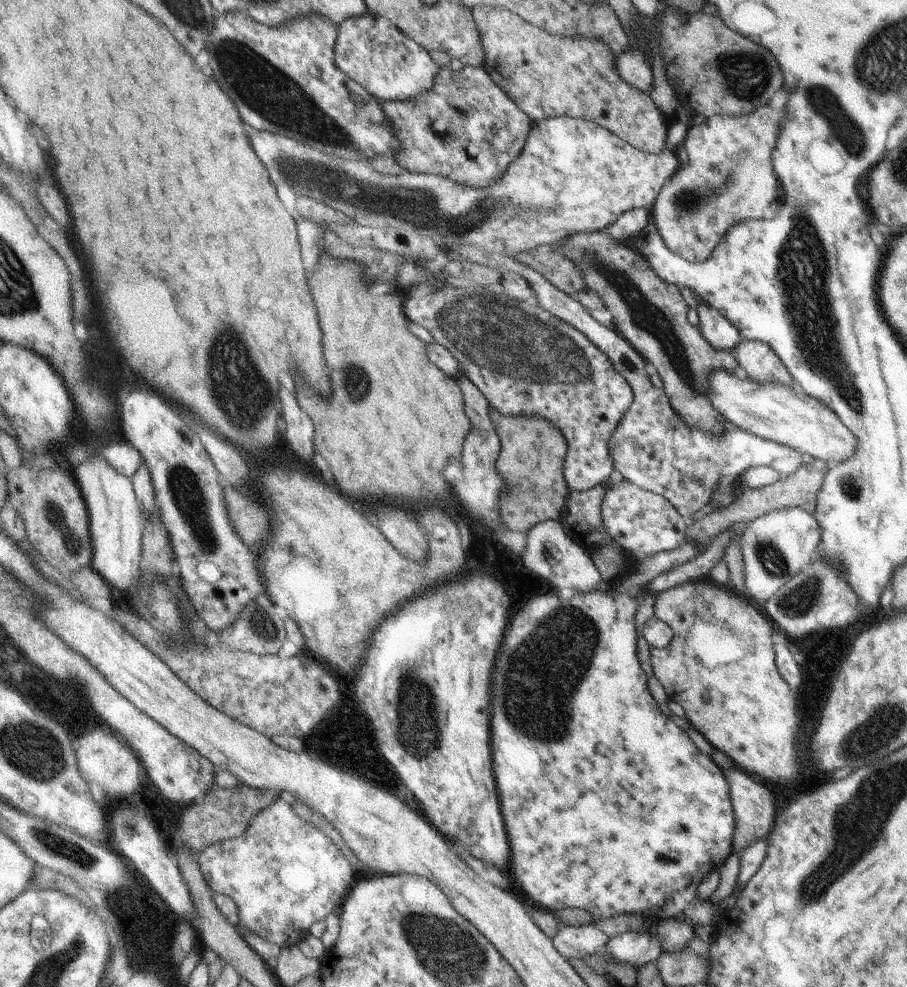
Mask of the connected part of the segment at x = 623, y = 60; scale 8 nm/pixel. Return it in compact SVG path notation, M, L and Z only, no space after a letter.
M621 51L616 54L614 69L625 84L632 85L639 92L648 95L653 82L653 74L647 63L629 51Z

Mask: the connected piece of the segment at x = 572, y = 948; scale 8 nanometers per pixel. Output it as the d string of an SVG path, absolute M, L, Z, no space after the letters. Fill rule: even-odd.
M593 922L577 927L560 925L559 932L553 938L561 956L579 958L583 960L599 950L603 950L609 939L605 934L595 928Z

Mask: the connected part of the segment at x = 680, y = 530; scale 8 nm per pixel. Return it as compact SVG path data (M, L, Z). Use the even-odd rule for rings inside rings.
M618 477L605 491L600 511L603 526L614 542L639 557L673 550L687 534L687 522L667 500Z

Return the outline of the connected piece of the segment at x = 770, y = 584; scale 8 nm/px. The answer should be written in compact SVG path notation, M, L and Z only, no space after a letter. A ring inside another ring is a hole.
M797 507L764 513L747 522L747 529L740 537L742 573L745 592L749 598L765 602L780 586L791 580L800 570L814 560L820 542L820 530L813 515Z

